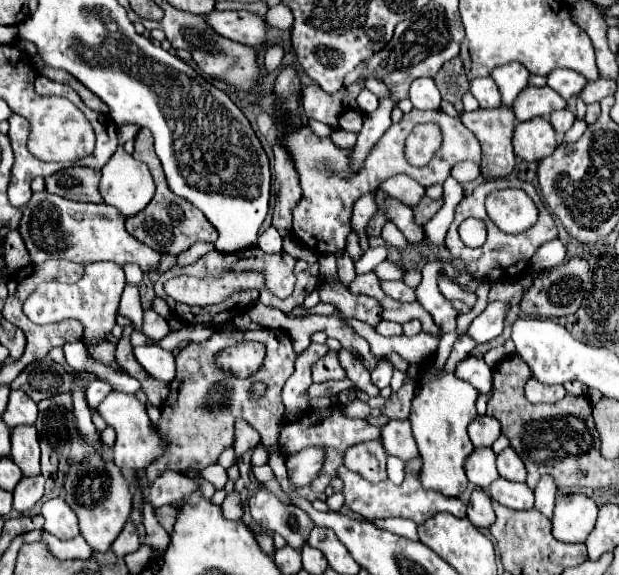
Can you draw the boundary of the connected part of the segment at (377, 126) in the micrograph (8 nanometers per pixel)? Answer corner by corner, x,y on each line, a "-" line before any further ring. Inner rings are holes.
367,79
367,89
371,93
377,95
379,99
379,109
369,113
365,117
365,123
363,123
363,129
357,137
357,143
355,143
355,149
353,149
353,155
351,155
351,169
353,171
359,171
371,151
371,147
379,141
379,137
389,129
391,125
391,109
395,107
395,103
391,101
389,97
389,89
387,89
387,83
381,83
379,79

